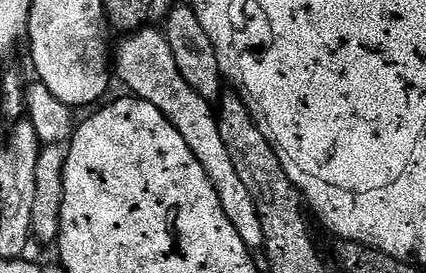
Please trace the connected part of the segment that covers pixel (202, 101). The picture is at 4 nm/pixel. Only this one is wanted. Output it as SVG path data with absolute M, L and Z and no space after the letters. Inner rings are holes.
M142 28L126 33L122 37L125 39L118 46L116 43L116 77L117 74L121 77L121 82L129 89L126 91L130 95L142 98L147 104L155 104L155 108L159 108L159 112L163 112L163 116L167 116L167 120L171 120L171 124L175 124L179 136L183 136L183 140L187 140L187 148L191 148L191 152L195 152L195 160L199 160L199 164L203 164L203 172L207 172L207 176L227 212L227 220L231 220L231 224L235 224L235 232L239 232L239 240L243 240L243 244L251 252L260 251L265 245L265 233L263 232L263 224L259 220L257 201L253 199L253 193L243 180L237 162L231 160L231 152L227 148L227 144L223 144L223 136L219 132L218 115L211 103L201 96L195 88L191 88L191 84L187 84L187 80L183 78L183 72L179 72L179 64L175 64L175 55L171 52L171 44L165 39L164 33L160 29L153 29Z

